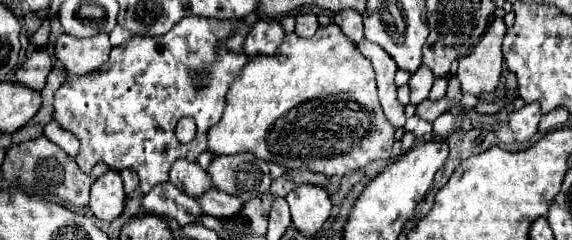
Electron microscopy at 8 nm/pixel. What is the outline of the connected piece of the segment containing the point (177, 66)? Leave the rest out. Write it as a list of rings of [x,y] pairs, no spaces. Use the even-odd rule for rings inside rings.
[[[187,16],[165,36],[133,36],[125,44],[111,50],[109,60],[85,76],[67,78],[55,92],[53,120],[81,142],[77,164],[83,172],[89,172],[97,162],[109,164],[113,170],[133,168],[141,178],[141,192],[149,192],[153,186],[167,182],[173,160],[195,160],[207,148],[207,130],[215,126],[225,112],[225,96],[247,62],[241,52],[241,44],[249,28],[241,20],[209,20],[199,16]],[[191,116],[197,124],[197,136],[181,144],[175,138],[175,126],[181,118]]]

